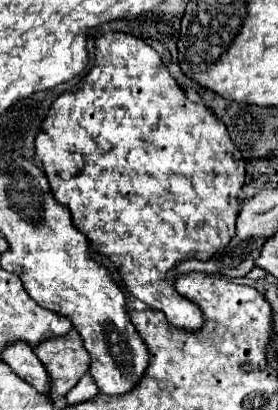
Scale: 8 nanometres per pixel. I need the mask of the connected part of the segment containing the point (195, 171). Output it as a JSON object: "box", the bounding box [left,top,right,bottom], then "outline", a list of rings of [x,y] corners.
{"box":[36,32,246,328],"outline":[[[124,32],[98,34],[94,40],[94,66],[76,84],[76,88],[72,92],[64,92],[62,96],[56,98],[56,102],[52,104],[50,112],[46,114],[42,126],[36,134],[36,160],[44,168],[44,174],[50,182],[54,198],[60,204],[70,208],[74,226],[86,234],[92,250],[96,250],[112,260],[112,264],[118,268],[122,284],[128,288],[128,292],[134,294],[138,300],[146,302],[150,308],[164,312],[164,316],[168,318],[170,324],[180,326],[180,328],[200,328],[200,324],[204,324],[200,308],[174,290],[174,284],[166,278],[166,272],[176,262],[182,262],[188,258],[208,260],[214,252],[218,252],[218,248],[224,248],[230,242],[230,236],[234,236],[234,224],[236,224],[236,216],[238,216],[238,192],[244,186],[246,170],[244,170],[242,152],[232,144],[232,140],[226,132],[226,126],[222,122],[214,120],[214,116],[210,116],[210,110],[204,104],[192,104],[186,98],[186,94],[182,94],[180,86],[170,76],[170,72],[166,70],[166,66],[160,60],[160,56],[156,54],[156,50],[132,34],[124,34]]]}

